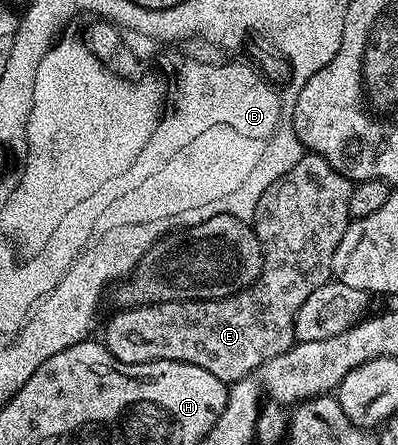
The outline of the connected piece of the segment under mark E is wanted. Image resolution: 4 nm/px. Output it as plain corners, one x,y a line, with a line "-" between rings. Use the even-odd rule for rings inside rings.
303,155
297,162
297,166
293,166
293,170
289,170
286,176
273,182
273,186
266,188
261,194
261,198
255,203
253,227
263,251
263,273
255,279
255,283
251,287
220,300
174,300
173,302
157,302
156,304
136,304
133,308
116,311
116,316
108,322
107,329
104,330
103,336
101,335
102,343
106,344
108,350
113,354
113,358
126,364
144,364
154,360
176,360
193,366
201,366
201,370
209,370
209,374
213,374
213,378
222,380
228,386
234,384
236,380
245,378
249,373
257,371
262,364
269,362
269,358
277,358
277,354
285,354
285,350
289,350
297,343
295,319
297,318
297,310
301,308
301,302
305,302
305,298
309,298
309,294
313,294
313,290
325,286
332,279
333,254
345,234
347,225
352,221
349,214
351,185
352,181
342,176
337,170
333,170
333,166
329,166
329,162
325,162
323,156

